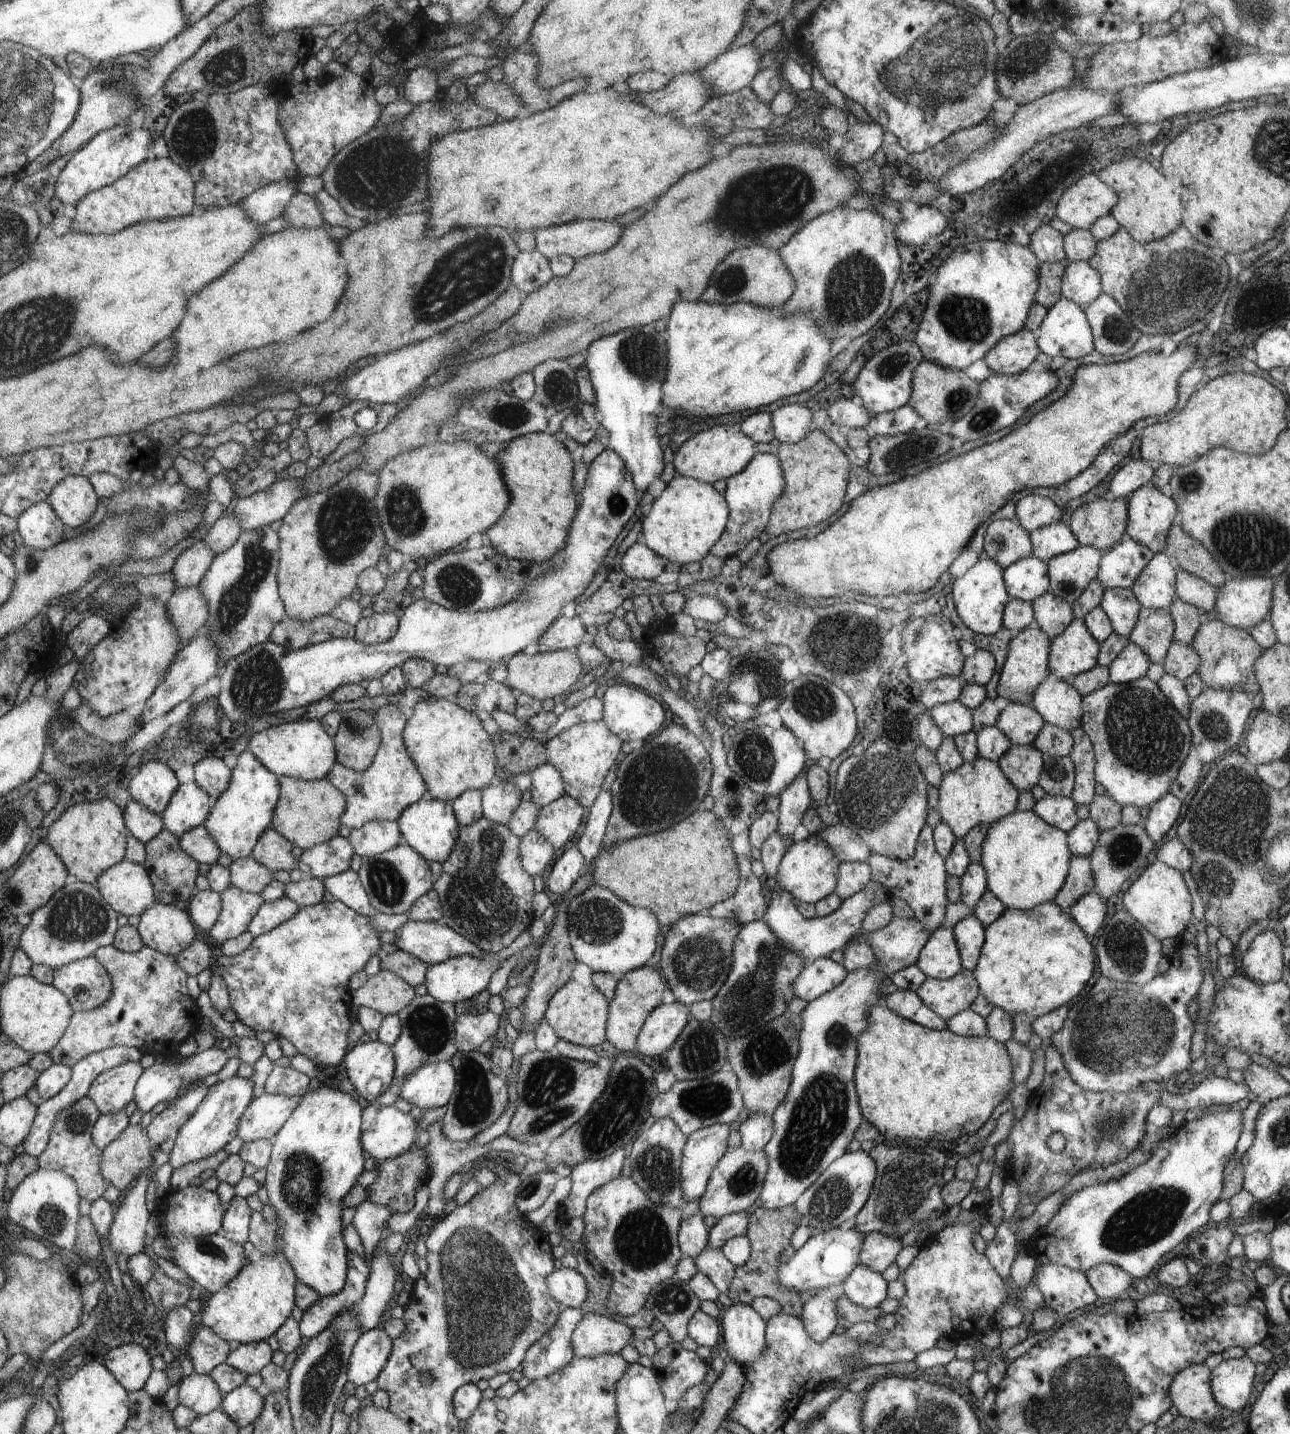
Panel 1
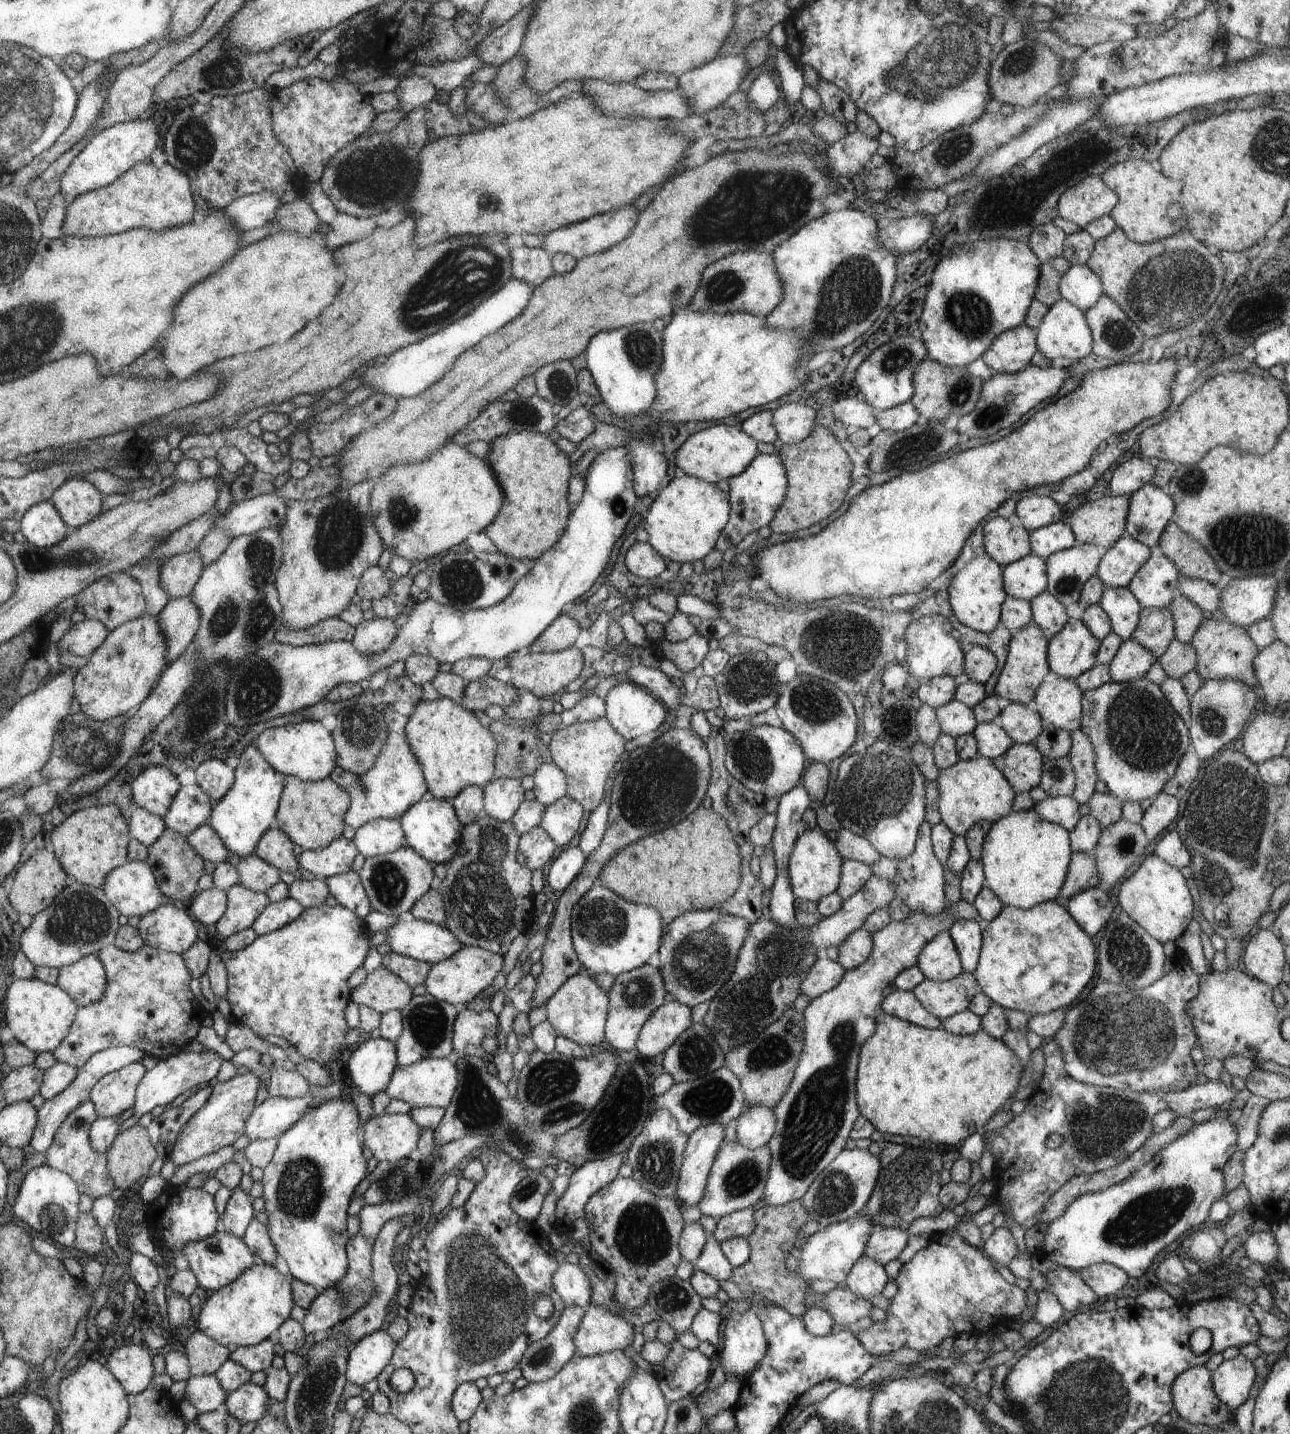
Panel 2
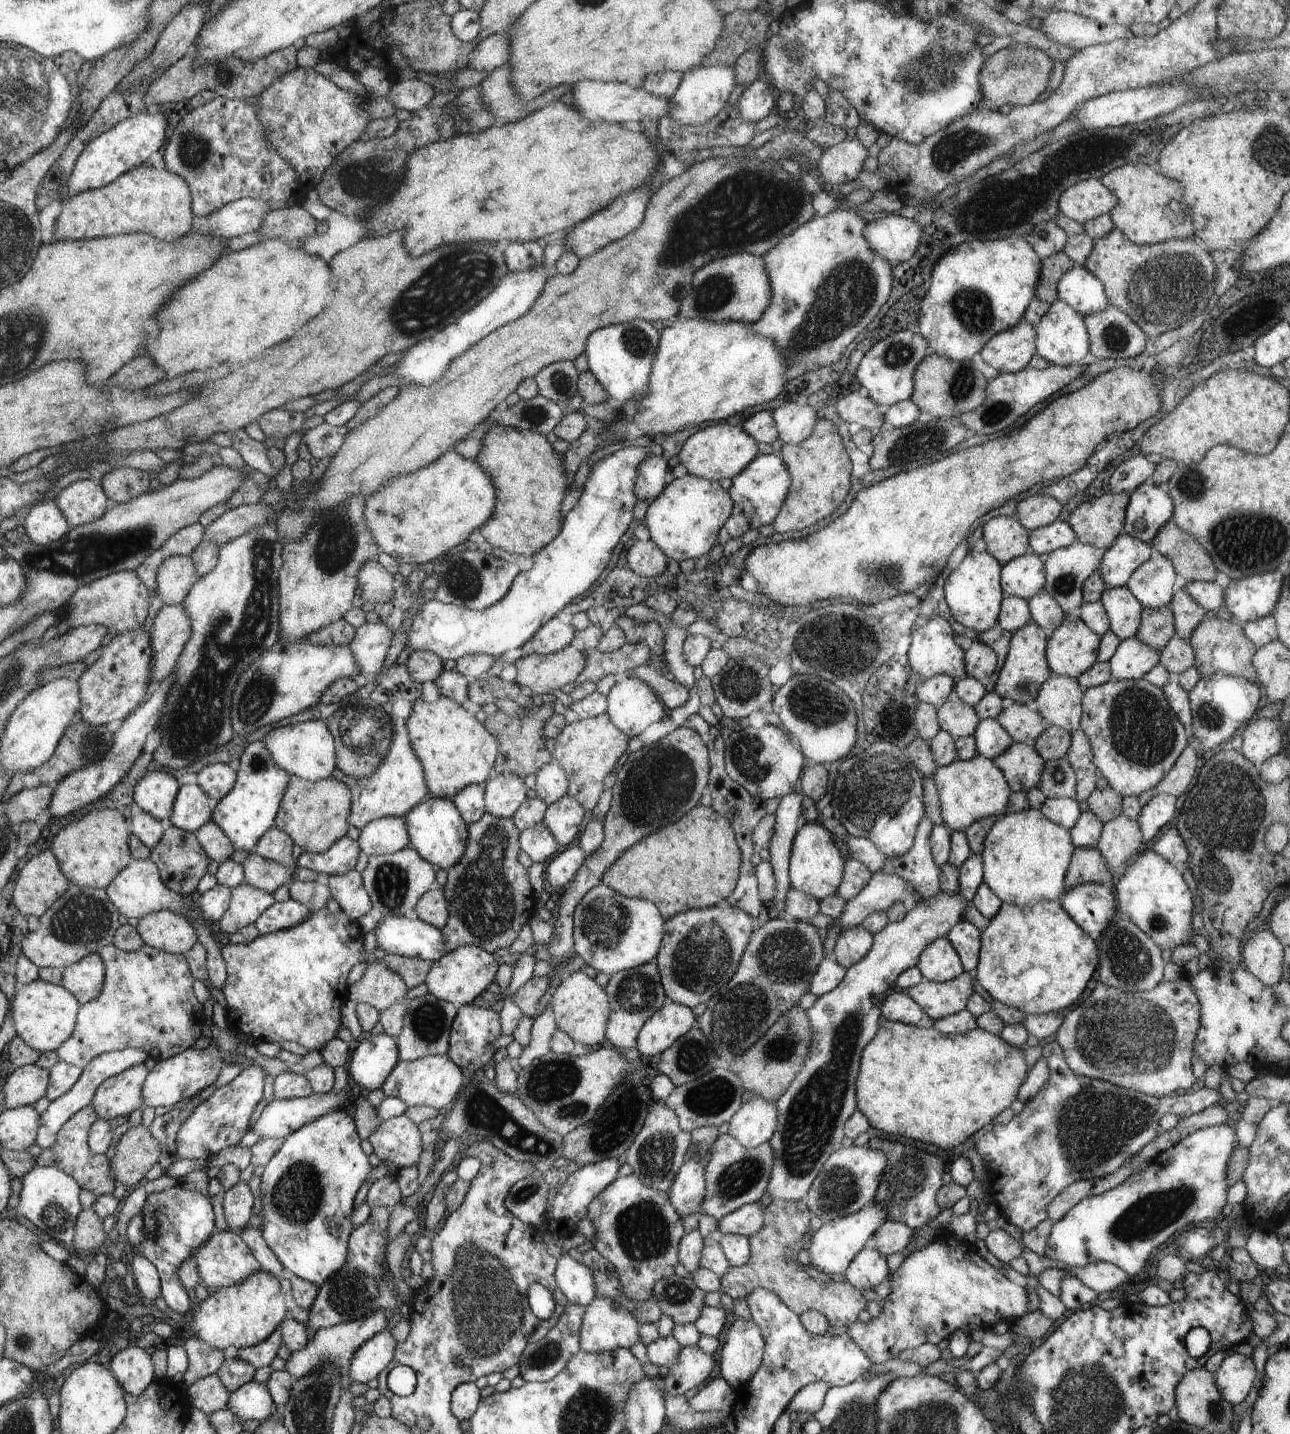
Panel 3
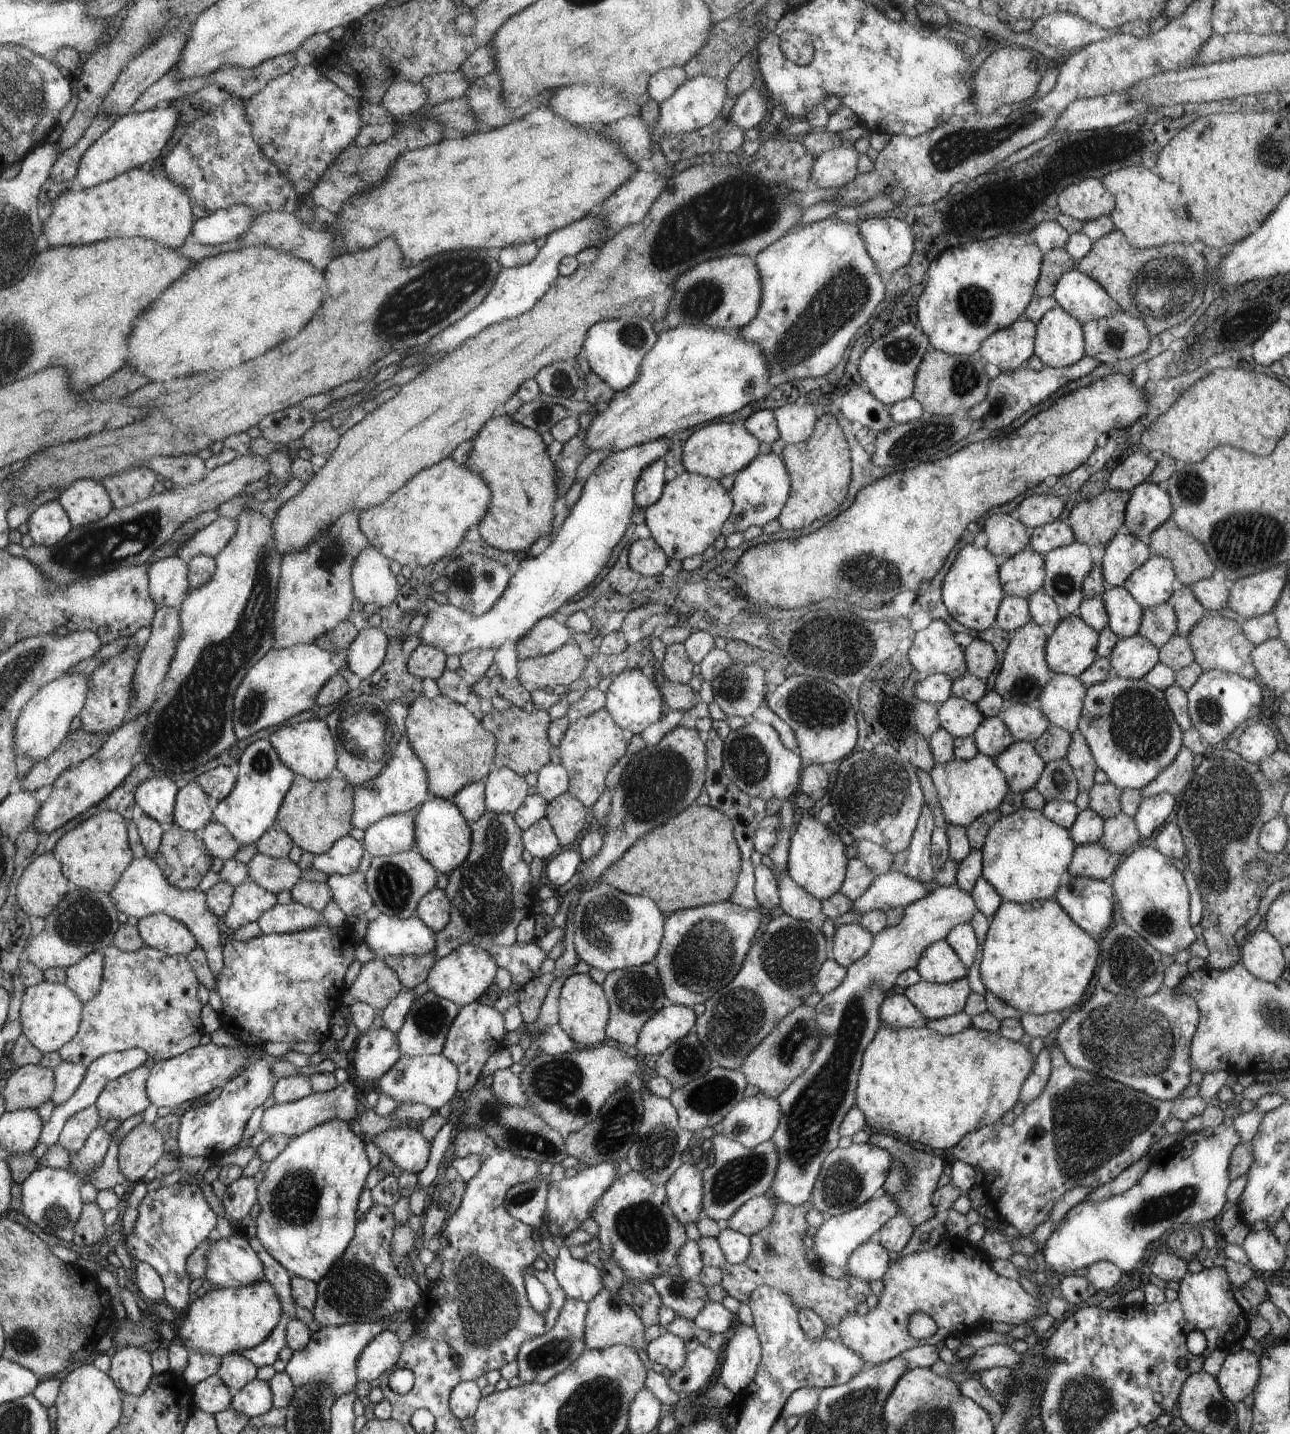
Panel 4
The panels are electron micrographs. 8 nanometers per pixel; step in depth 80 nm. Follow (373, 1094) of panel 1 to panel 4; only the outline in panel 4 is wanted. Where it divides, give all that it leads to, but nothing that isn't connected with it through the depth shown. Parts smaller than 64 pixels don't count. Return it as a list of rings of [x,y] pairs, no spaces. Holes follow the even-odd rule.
[[[384,1027],[370,1028],[356,1040],[352,1077],[357,1083],[381,1080],[401,1059],[397,1035]]]

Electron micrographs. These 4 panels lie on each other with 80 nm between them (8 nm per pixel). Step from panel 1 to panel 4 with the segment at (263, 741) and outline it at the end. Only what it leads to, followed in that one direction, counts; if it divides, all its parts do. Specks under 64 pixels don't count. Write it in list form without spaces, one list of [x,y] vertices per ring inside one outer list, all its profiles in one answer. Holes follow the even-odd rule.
[[[324,719],[302,721],[286,726],[270,734],[269,741],[280,755],[282,762],[296,775],[302,775],[313,781],[323,781],[336,774],[337,745],[333,731]]]

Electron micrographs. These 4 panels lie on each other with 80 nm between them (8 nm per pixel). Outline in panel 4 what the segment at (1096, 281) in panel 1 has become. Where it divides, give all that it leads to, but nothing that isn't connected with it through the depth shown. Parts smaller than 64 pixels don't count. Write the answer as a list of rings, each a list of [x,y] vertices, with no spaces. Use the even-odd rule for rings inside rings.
[[[1076,268],[1066,272],[1056,282],[1053,294],[1051,295],[1057,306],[1065,309],[1073,318],[1082,323],[1110,317],[1111,315],[1122,312],[1121,307],[1106,293],[1106,290],[1095,282],[1092,278],[1081,274]]]

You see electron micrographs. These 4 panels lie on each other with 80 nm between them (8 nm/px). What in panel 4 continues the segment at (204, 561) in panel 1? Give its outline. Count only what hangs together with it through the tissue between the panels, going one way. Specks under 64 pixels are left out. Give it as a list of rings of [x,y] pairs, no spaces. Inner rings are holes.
[[[166,557],[149,566],[149,594],[157,608],[179,609],[188,596],[189,565],[180,557]]]

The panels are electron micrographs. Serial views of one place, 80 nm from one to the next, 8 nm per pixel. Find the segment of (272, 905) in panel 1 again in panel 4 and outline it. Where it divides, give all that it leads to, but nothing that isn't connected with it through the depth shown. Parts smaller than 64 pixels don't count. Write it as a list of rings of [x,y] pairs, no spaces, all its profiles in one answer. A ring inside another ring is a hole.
[[[292,901],[291,904],[278,903],[273,909],[264,913],[258,920],[261,934],[297,933],[321,925],[323,916],[302,903]]]

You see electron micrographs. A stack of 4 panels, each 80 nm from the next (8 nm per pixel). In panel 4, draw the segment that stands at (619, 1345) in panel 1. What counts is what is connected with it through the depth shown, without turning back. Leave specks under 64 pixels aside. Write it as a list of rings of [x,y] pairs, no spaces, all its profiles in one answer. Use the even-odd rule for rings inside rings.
[[[602,1289],[589,1303],[588,1317],[585,1319],[586,1349],[604,1350],[610,1346],[623,1344],[634,1350],[646,1350],[648,1340],[644,1338],[645,1326],[634,1310],[618,1294]]]

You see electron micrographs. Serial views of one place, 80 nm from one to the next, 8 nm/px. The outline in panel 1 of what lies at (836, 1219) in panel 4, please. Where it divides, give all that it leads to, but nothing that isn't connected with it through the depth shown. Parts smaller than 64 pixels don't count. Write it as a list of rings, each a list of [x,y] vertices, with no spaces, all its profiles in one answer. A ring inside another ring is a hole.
[[[851,1224],[834,1227],[811,1236],[802,1248],[779,1266],[778,1282],[798,1294],[811,1288],[826,1288],[842,1284],[859,1265],[859,1254],[866,1234]]]

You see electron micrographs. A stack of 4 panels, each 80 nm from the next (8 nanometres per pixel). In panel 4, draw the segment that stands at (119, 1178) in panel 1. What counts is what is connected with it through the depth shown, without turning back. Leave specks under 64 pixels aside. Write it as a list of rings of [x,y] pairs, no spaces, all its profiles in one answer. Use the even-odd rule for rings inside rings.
[[[138,1121],[137,1125],[119,1143],[118,1162],[122,1174],[132,1183],[144,1174],[164,1154],[162,1133],[152,1123]]]

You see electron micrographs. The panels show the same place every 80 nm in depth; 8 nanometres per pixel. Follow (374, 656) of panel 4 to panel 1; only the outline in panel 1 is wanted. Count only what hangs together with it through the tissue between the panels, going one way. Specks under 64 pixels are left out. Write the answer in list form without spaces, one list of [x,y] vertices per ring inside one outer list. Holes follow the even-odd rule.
[[[374,613],[370,617],[362,617],[356,624],[353,636],[365,645],[379,645],[390,640],[399,627],[399,620],[394,613]]]

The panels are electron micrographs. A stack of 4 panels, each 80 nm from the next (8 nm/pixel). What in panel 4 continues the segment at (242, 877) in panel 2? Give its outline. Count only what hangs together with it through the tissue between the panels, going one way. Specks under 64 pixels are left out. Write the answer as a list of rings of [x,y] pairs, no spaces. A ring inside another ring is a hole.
[[[258,853],[247,863],[249,878],[271,893],[290,891],[300,880],[300,869],[289,858],[274,858]]]

